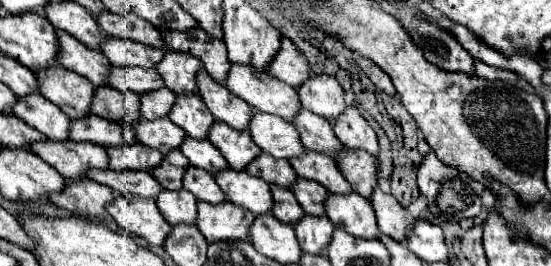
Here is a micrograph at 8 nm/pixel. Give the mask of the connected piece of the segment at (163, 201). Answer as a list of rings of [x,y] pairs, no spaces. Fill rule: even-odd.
[[[181,188],[181,190],[161,190],[155,198],[157,208],[163,212],[169,224],[179,222],[193,222],[197,216],[197,200],[195,196]]]

